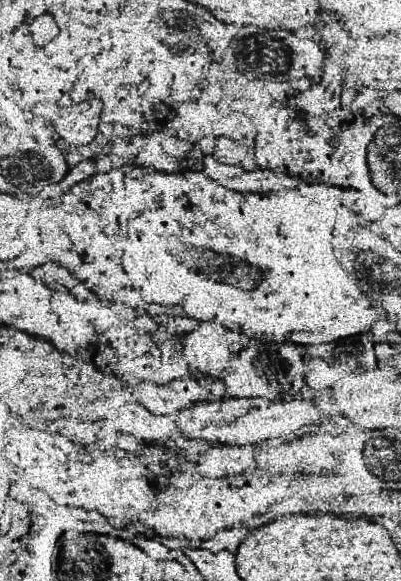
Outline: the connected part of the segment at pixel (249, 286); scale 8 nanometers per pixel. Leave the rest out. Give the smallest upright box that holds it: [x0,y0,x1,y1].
[23,164,383,346]

